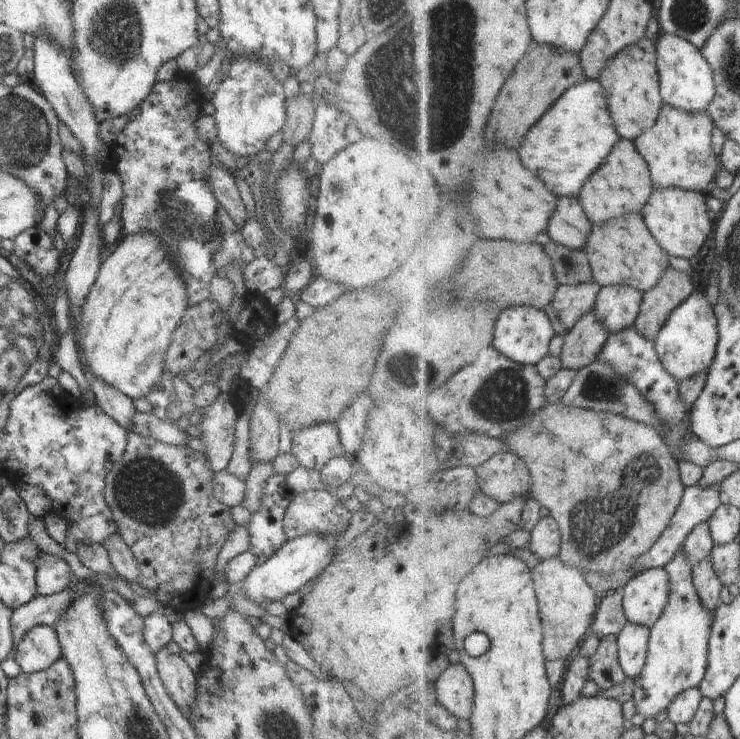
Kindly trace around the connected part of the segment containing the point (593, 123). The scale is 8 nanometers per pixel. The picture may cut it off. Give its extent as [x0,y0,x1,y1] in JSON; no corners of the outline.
[518,79,620,197]

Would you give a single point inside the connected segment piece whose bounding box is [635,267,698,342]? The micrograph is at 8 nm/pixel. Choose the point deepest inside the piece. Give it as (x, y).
(676, 287)

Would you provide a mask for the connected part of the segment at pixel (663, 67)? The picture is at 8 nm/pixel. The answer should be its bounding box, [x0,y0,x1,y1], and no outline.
[658,33,718,112]

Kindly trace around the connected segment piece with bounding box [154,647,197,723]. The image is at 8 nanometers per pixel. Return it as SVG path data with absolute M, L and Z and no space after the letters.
M162 647L155 655L159 677L170 698L190 723L195 711L193 705L197 697L197 678L188 664L179 656Z

